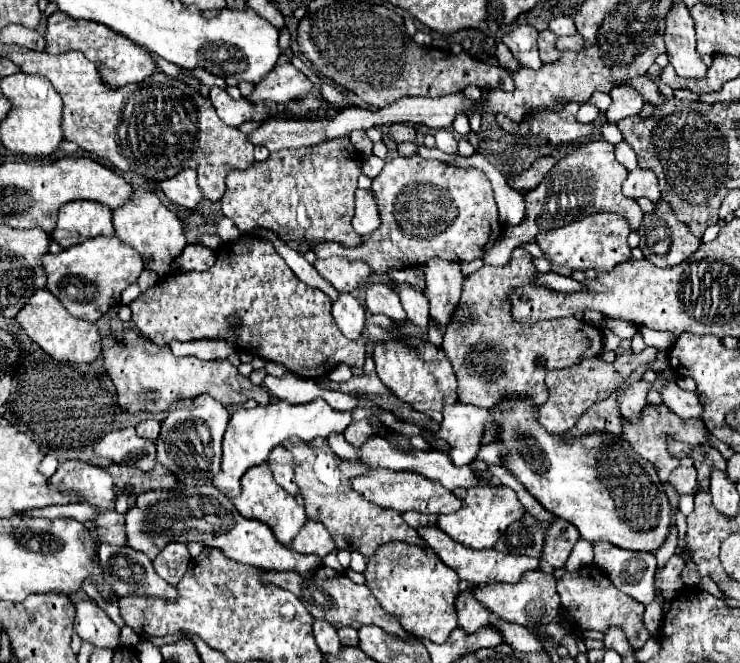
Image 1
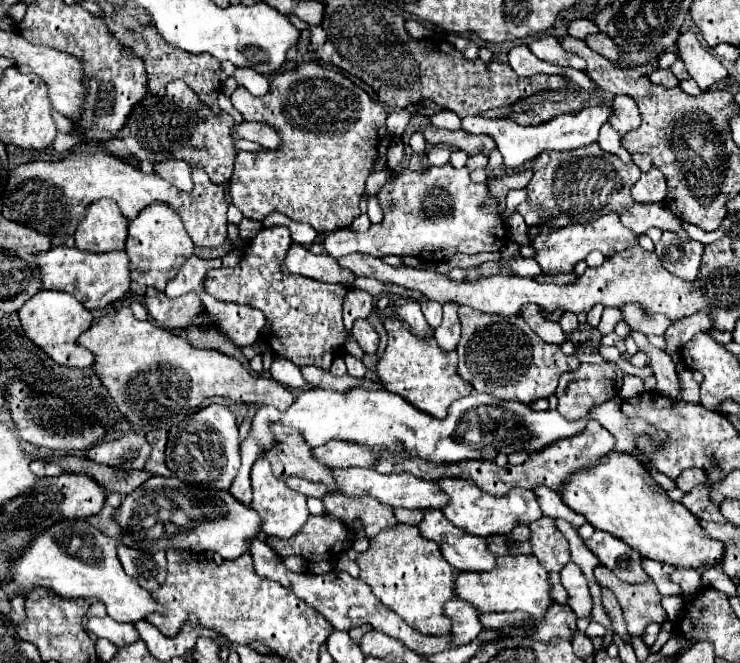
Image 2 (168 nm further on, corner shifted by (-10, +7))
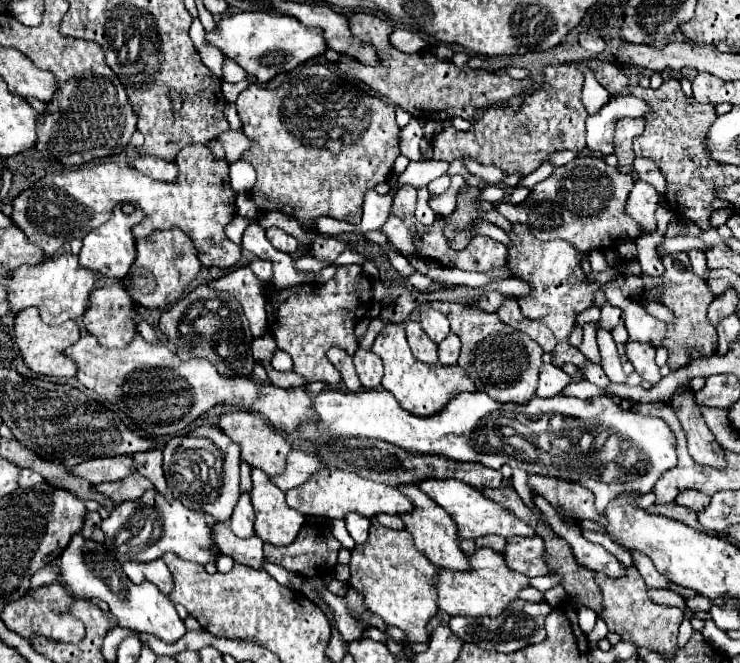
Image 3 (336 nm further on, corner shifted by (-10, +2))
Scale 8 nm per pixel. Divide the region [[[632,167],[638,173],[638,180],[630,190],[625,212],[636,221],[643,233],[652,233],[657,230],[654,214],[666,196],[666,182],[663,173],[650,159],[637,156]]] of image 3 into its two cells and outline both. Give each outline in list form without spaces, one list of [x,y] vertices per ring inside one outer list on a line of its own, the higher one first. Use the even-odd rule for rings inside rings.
[[[635,157],[632,167],[638,173],[638,180],[650,183],[653,189],[657,189],[660,198],[663,200],[666,196],[667,186],[663,173],[660,173],[654,161],[643,157]]]
[[[637,180],[626,200],[625,212],[636,221],[643,233],[652,233],[657,230],[654,214],[661,202],[657,189],[653,189],[646,181]]]

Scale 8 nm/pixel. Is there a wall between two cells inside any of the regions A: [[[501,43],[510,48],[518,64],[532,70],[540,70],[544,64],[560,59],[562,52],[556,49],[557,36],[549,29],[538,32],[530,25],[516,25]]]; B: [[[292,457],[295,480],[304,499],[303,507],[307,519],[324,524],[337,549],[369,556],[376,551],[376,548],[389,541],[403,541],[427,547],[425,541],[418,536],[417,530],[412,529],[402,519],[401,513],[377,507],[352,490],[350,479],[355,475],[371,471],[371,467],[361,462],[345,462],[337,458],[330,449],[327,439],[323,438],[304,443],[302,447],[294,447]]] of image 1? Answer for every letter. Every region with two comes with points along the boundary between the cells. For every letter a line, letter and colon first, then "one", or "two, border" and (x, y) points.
A: two, border (539, 32), (536, 39), (538, 55), (545, 63)
B: one

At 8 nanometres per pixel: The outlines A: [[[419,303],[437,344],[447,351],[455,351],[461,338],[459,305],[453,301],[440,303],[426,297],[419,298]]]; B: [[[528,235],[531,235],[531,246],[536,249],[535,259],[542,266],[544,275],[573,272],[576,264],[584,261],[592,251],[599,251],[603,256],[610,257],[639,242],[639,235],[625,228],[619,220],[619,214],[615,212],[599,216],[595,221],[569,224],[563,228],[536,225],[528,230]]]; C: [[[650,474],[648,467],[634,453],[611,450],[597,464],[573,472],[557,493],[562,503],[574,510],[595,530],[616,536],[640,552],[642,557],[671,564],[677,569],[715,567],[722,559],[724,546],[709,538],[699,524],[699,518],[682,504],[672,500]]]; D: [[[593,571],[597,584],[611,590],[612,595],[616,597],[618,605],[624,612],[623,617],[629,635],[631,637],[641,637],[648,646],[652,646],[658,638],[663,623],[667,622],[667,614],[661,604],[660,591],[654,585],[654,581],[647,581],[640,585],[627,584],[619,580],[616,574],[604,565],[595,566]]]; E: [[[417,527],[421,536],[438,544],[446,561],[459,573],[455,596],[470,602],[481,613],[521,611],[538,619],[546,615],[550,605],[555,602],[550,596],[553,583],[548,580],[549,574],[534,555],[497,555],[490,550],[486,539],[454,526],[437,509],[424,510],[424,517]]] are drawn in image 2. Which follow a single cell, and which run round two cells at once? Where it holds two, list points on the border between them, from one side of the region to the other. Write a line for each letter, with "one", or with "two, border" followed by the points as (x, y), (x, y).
A: two, border (442, 303), (441, 321), (432, 330)
B: one
C: one
D: two, border (662, 624), (659, 622), (649, 623), (644, 628), (641, 636)
E: two, border (497, 555), (495, 557), (495, 565), (489, 571), (458, 572)

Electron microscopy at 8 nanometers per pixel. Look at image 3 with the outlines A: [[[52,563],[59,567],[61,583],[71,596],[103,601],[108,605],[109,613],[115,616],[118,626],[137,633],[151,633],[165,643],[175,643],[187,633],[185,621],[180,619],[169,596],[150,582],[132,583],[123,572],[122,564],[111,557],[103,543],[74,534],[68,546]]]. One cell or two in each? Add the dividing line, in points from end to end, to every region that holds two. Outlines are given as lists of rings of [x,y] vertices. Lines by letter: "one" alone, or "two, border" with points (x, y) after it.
A: one

